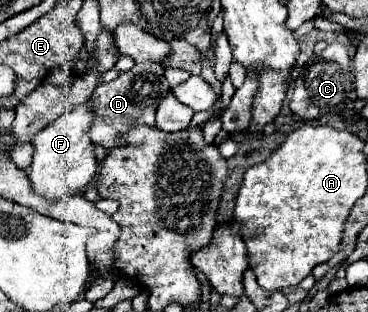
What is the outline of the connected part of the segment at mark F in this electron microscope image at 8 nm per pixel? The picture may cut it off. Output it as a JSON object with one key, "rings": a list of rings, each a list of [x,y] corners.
{"rings":[[[79,104],[69,108],[65,114],[61,114],[53,124],[45,126],[35,138],[35,154],[33,154],[33,164],[29,166],[29,178],[33,188],[49,200],[57,200],[65,194],[73,194],[87,182],[97,172],[97,158],[95,158],[95,148],[89,138],[89,128],[95,120],[95,112],[89,104]]]}

